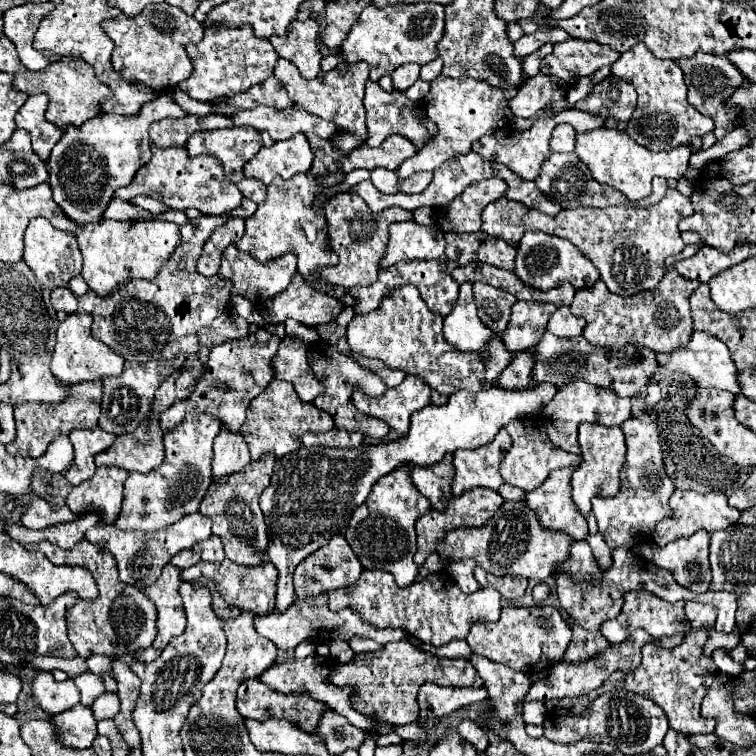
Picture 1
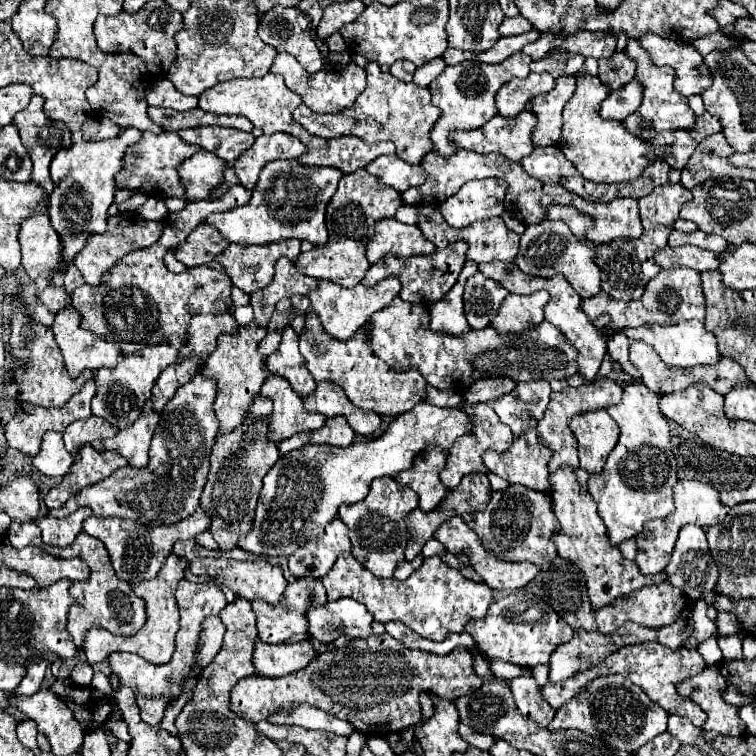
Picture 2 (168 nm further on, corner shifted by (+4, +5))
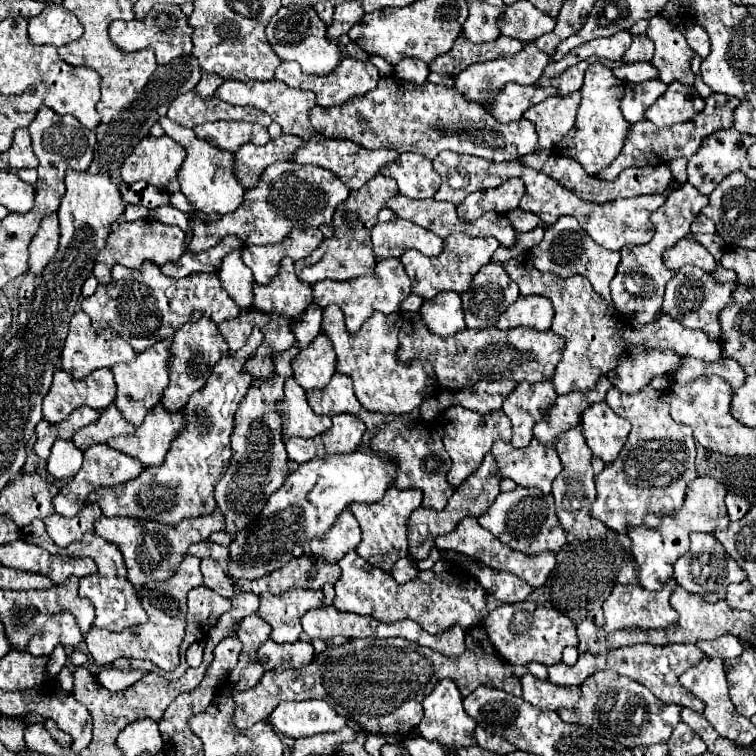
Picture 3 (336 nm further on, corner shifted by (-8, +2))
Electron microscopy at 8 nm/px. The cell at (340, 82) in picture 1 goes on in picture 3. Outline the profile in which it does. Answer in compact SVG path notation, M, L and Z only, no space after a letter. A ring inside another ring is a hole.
M346 57L346 59L340 61L340 65L332 73L322 75L322 77L318 77L318 75L306 75L306 73L302 73L300 65L290 63L290 61L282 61L282 65L276 69L276 79L284 81L290 87L314 91L316 93L316 101L322 107L336 107L336 105L342 105L344 101L348 101L352 97L358 97L362 93L370 93L372 89L376 89L380 73L378 73L378 69L370 61L358 61L358 59Z

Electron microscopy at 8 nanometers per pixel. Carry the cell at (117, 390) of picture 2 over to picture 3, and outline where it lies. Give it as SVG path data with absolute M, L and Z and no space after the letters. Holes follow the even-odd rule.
M158 341L156 345L152 345L152 349L138 353L132 363L114 365L112 373L118 387L114 405L128 423L138 427L140 421L144 421L146 413L160 403L164 389L168 387L168 357L170 357L170 341Z

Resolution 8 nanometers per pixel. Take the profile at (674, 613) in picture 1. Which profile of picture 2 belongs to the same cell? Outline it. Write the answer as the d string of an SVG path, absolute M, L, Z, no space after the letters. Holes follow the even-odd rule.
M668 580L666 582L660 582L660 584L652 584L652 586L644 586L640 590L634 590L626 596L620 596L616 600L612 600L608 606L600 606L594 610L596 614L596 622L598 622L598 632L602 634L610 634L612 630L620 628L624 622L638 622L642 626L648 626L648 628L660 628L660 626L666 626L666 624L672 624L680 612L686 608L688 600L686 596L682 594L680 588L674 588Z

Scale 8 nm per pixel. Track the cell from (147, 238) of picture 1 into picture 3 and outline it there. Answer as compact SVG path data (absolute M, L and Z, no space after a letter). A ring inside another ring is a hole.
M138 219L138 221L116 221L112 225L112 233L108 235L108 241L106 241L106 247L98 253L96 257L96 263L94 263L94 277L106 285L110 279L112 279L112 267L116 263L124 265L124 267L140 267L142 261L152 261L156 265L164 265L168 261L176 261L184 251L184 231L180 227L174 227L174 225L164 225L156 219Z

